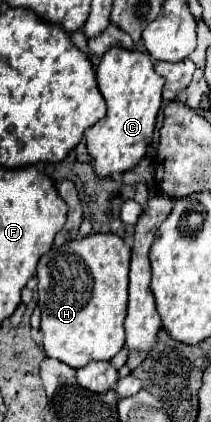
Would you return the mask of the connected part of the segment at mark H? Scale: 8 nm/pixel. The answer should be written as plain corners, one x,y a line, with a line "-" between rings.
91,234
73,240
61,248
51,248
37,266
39,278
39,308
43,348
49,358
55,358
71,368
81,368
91,360
111,360
125,344
123,320
127,314
127,284
129,284
129,254
131,248
117,234

